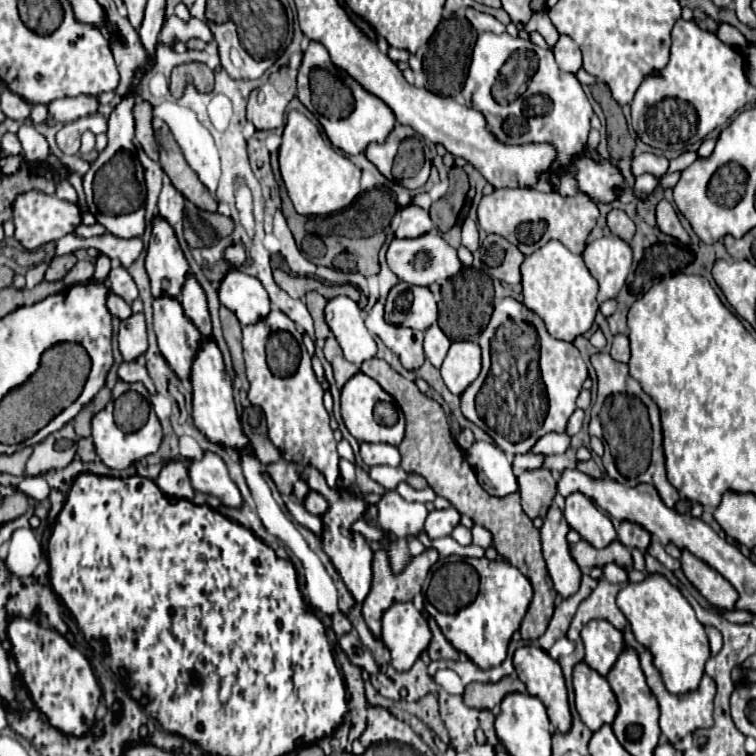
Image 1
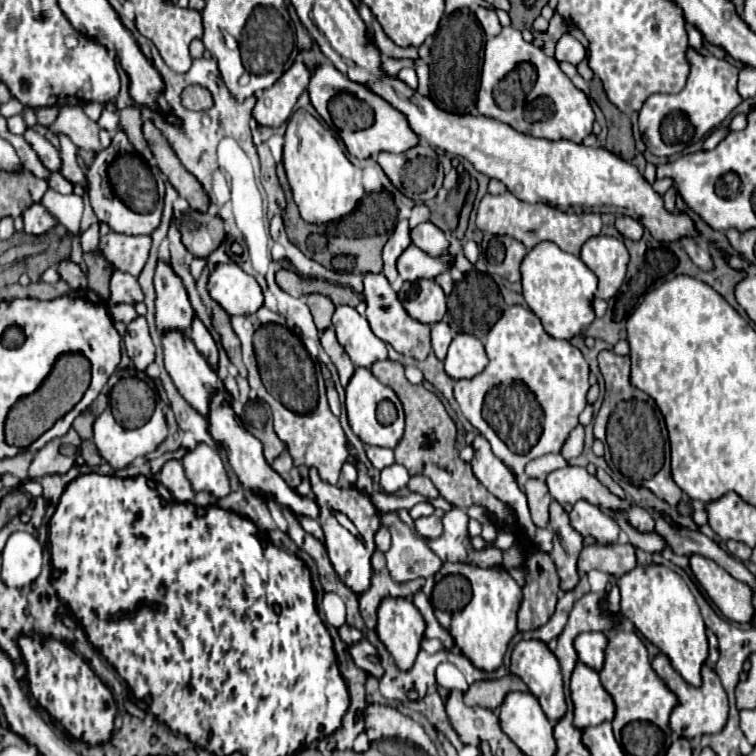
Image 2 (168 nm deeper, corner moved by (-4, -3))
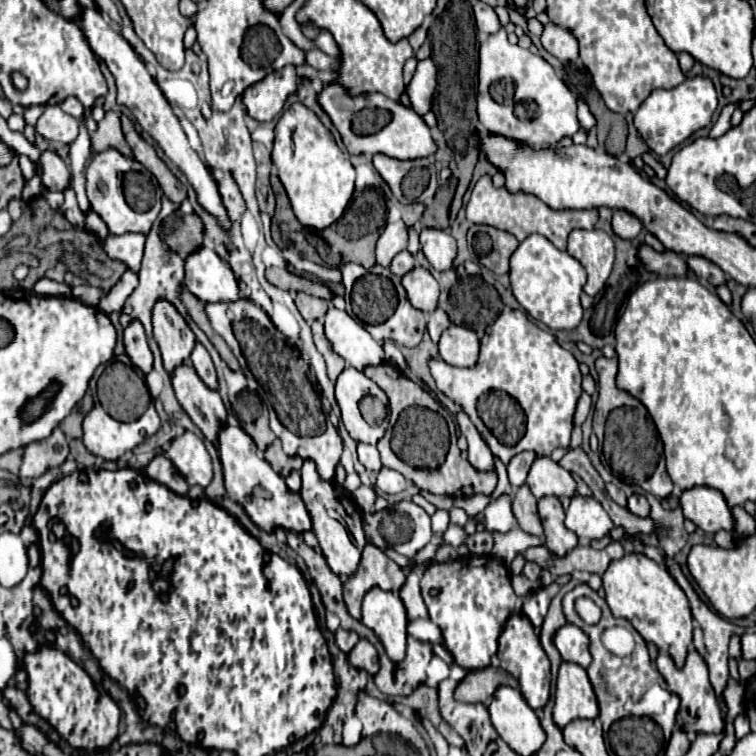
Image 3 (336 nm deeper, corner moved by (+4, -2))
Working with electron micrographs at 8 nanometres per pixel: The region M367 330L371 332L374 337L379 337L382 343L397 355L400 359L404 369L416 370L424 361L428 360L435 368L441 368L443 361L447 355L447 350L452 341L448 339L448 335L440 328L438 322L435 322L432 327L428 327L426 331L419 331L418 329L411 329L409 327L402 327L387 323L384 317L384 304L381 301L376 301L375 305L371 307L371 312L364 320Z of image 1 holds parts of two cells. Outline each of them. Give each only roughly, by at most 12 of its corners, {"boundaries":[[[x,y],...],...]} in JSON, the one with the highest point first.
{"boundaries":[[[381,301],[364,323],[404,369],[426,361],[424,331],[387,323]],[[438,322],[424,331],[426,360],[441,368],[452,341]]]}

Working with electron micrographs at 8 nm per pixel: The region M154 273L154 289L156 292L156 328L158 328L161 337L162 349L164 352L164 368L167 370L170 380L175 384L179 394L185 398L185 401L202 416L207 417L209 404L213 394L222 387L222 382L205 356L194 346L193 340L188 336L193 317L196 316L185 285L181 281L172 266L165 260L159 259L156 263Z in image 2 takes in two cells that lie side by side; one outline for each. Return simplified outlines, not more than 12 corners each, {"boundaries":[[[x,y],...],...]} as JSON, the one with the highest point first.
{"boundaries":[[[159,259],[156,328],[188,333],[196,316],[185,285]],[[188,333],[161,337],[164,368],[185,401],[207,417],[222,387]]]}

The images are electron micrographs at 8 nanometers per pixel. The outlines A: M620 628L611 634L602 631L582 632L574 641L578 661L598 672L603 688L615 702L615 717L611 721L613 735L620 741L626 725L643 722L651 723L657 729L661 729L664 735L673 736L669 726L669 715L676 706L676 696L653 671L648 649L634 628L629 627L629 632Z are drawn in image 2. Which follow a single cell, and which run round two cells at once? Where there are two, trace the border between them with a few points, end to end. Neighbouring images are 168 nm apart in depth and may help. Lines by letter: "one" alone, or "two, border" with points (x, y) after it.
A: two, border (609, 634), (604, 650), (604, 663), (599, 672)

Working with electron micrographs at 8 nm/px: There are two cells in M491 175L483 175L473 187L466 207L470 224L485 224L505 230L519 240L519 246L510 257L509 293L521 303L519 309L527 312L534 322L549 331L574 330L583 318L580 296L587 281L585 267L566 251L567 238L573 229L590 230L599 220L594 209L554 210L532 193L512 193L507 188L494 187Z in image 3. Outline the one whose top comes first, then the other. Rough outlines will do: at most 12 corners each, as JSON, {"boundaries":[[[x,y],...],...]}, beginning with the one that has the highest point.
{"boundaries":[[[473,187],[470,224],[519,241],[538,233],[564,251],[573,229],[593,229],[597,208],[554,210],[532,193]],[[531,234],[511,254],[509,293],[553,332],[580,325],[587,273]]]}

